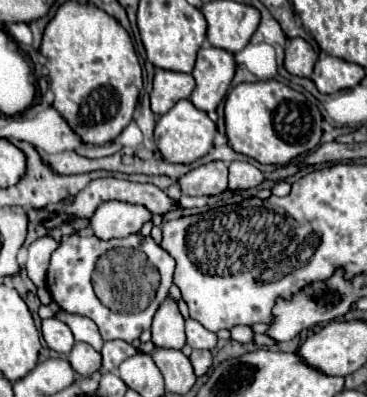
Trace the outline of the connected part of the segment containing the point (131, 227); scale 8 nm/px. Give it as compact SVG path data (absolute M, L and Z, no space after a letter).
M106 201L92 215L90 227L100 239L128 237L132 233L140 233L140 227L150 219L152 215L146 207L122 201Z

